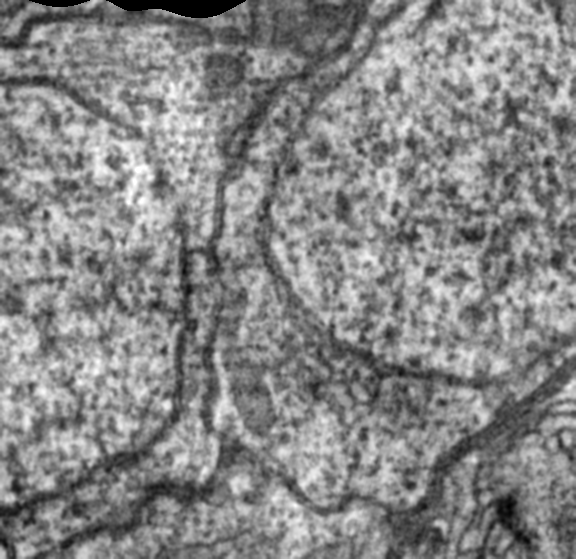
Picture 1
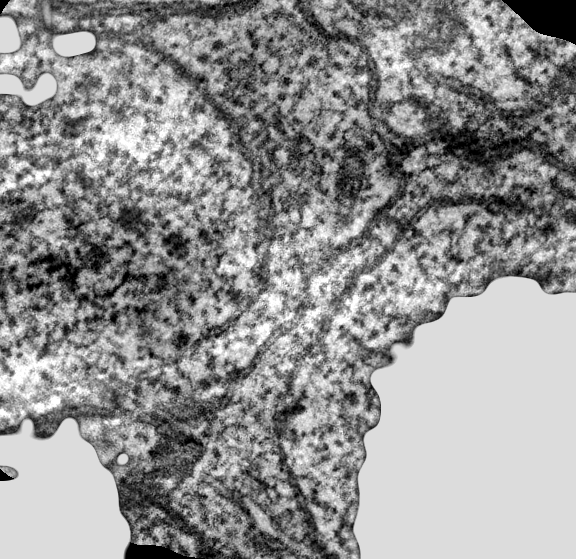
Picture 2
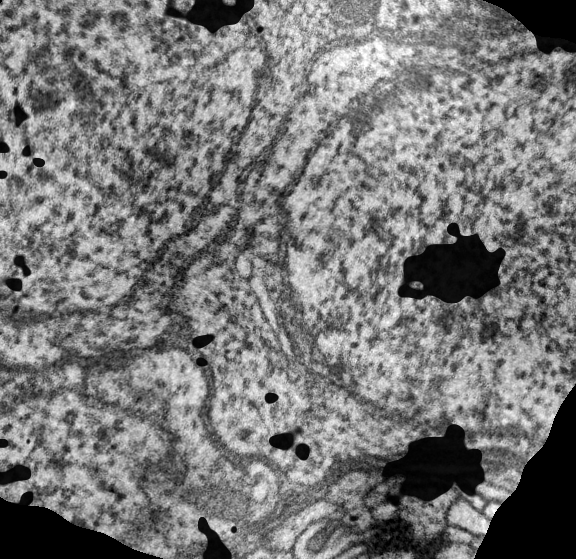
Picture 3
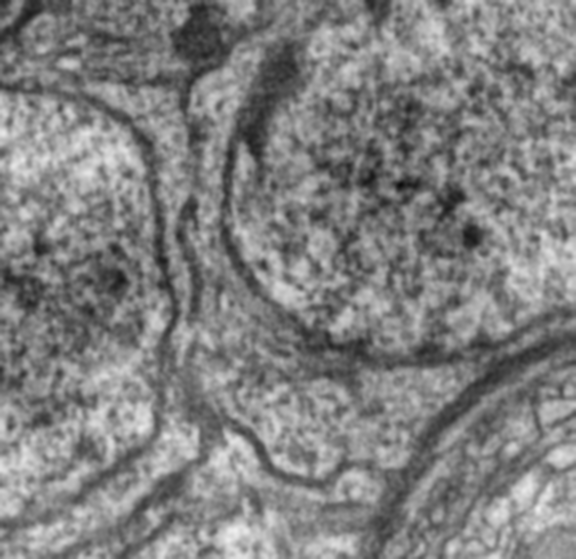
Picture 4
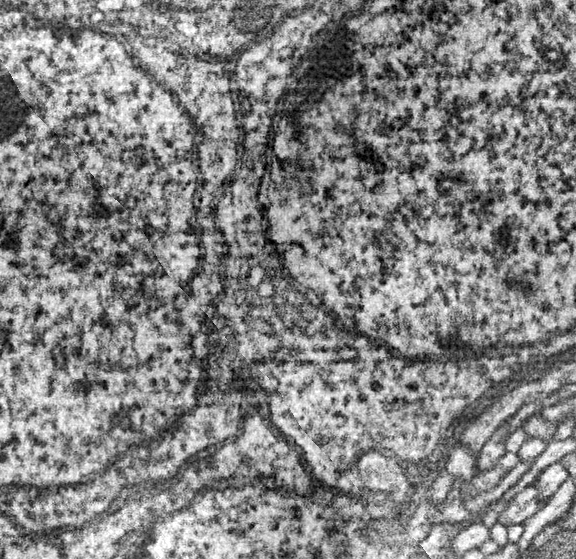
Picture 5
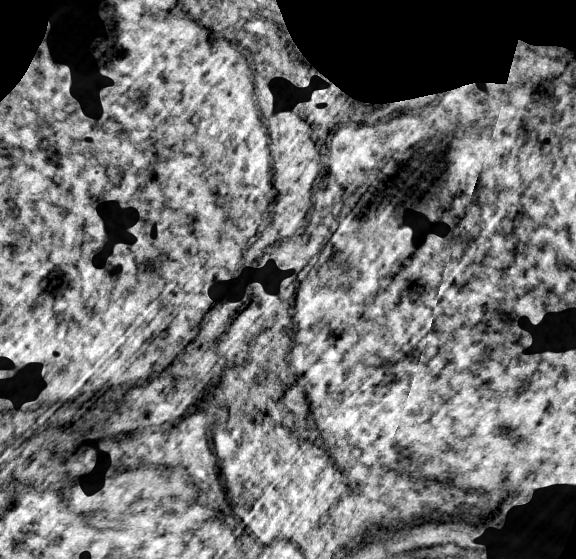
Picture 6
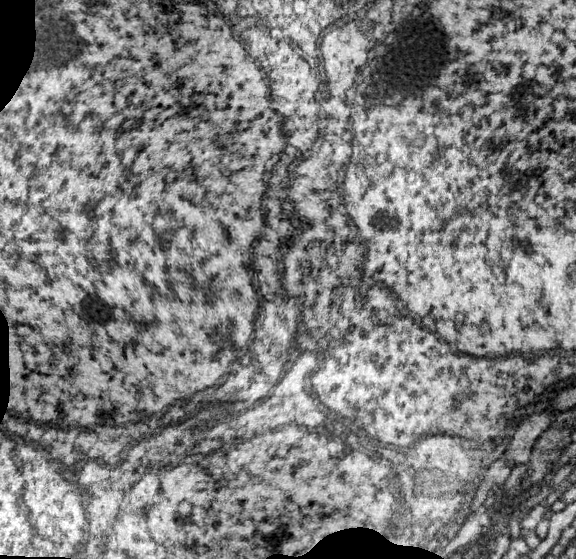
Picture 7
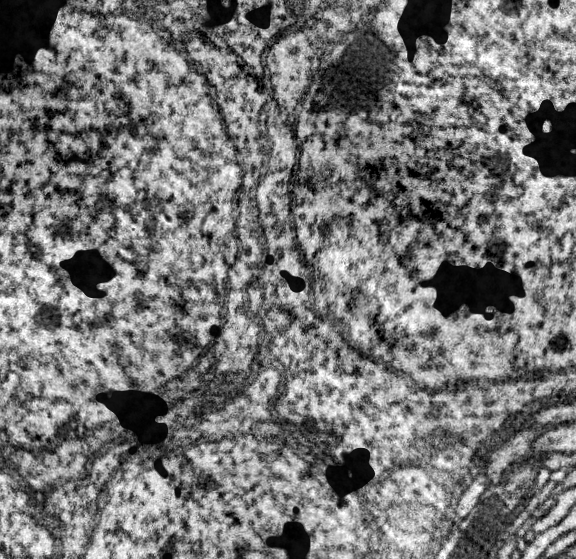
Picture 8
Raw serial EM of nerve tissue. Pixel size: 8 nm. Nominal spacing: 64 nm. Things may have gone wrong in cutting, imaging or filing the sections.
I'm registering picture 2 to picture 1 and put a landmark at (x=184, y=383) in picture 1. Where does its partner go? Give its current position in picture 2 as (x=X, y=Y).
(x=397, y=231)

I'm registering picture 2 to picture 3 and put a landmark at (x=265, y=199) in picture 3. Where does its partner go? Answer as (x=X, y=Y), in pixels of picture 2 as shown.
(x=278, y=286)

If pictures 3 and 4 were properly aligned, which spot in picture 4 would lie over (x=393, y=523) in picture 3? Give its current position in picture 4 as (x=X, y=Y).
(x=497, y=459)

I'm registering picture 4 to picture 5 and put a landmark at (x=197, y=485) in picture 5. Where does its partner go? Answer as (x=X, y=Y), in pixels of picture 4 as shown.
(x=165, y=510)

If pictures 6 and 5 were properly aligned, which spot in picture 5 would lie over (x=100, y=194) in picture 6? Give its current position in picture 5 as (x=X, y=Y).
(x=64, y=254)

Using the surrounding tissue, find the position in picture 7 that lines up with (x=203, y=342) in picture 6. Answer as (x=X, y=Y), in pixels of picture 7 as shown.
(x=266, y=304)

